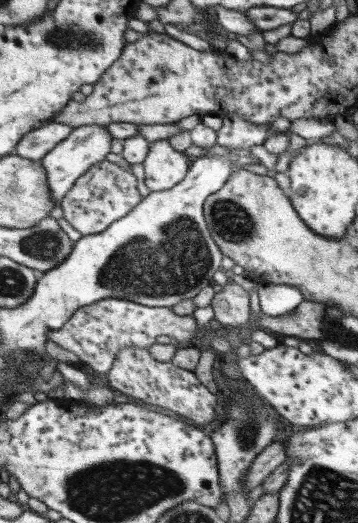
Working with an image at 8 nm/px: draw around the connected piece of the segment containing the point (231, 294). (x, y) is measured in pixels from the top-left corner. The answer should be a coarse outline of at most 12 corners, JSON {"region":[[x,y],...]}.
{"region":[[228,281],[210,305],[228,326],[251,318],[249,291]]}

